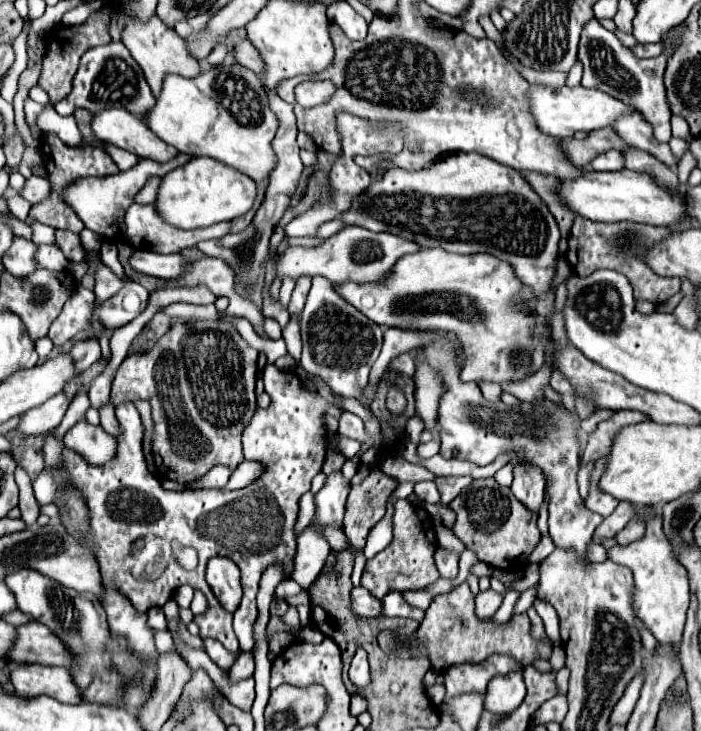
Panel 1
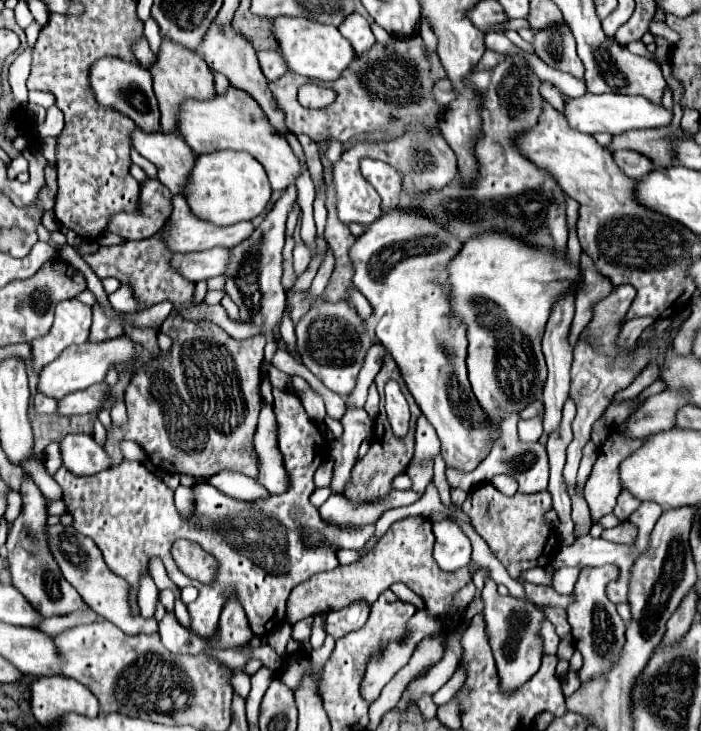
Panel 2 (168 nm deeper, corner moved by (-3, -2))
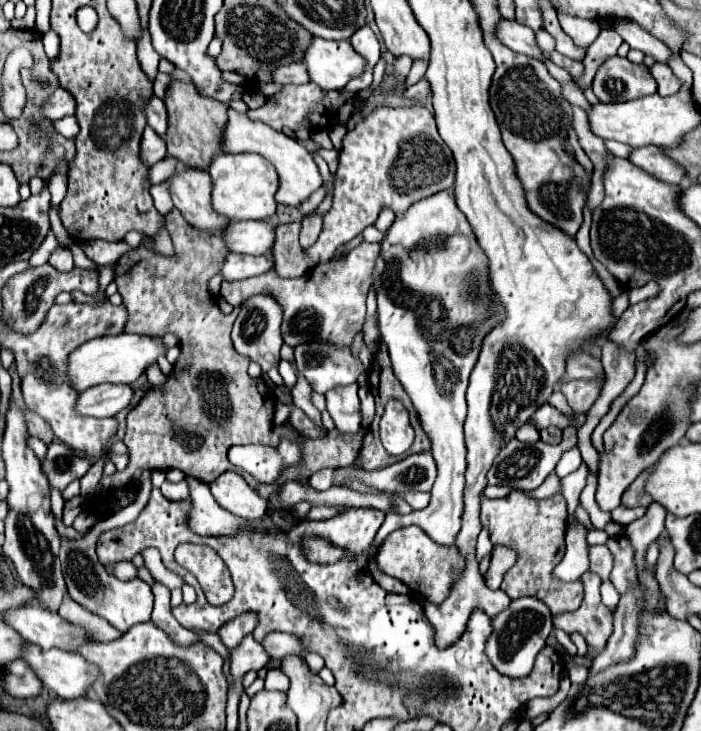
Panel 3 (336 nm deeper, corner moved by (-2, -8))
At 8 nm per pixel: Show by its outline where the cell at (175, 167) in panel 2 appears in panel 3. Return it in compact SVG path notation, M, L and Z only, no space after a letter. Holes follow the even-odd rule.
M178 164L168 182L174 206L194 228L220 232L228 224L210 208L210 174L206 170Z

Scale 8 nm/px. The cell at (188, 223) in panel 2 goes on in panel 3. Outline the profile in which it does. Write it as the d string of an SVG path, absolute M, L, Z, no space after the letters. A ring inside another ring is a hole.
M262 220L248 222L230 222L222 230L222 240L230 252L240 254L268 254L274 244L274 226Z

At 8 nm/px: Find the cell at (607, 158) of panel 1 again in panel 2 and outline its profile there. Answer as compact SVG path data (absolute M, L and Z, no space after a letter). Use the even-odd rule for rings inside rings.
M617 150L615 152L615 162L631 178L643 178L645 174L649 174L655 168L651 158L639 154L635 150Z

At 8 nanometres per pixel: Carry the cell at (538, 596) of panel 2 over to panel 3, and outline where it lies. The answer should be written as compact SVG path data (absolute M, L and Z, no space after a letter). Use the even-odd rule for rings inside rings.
M516 490L508 494L506 498L500 500L490 500L486 496L480 498L480 522L482 528L488 526L490 530L490 540L494 546L508 546L514 552L518 552L516 564L504 574L502 580L502 590L512 598L522 598L522 596L534 596L542 600L554 616L564 614L564 612L574 612L580 602L582 602L582 582L572 582L564 584L552 578L554 566L562 560L564 556L564 534L566 534L566 500L562 494L550 496L546 500L534 500L528 498L524 492Z

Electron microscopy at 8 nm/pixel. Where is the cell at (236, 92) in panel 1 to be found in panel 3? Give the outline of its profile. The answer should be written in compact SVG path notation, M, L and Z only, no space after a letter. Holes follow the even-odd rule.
M227 111L228 122L224 124L222 130L222 152L224 154L242 154L242 152L254 152L266 158L278 174L278 192L276 192L276 202L288 204L288 206L298 206L302 200L306 200L314 190L322 186L322 176L318 172L318 166L312 160L312 154L294 138L286 136L284 132L278 132L270 128L268 124L260 120L250 120L246 112Z

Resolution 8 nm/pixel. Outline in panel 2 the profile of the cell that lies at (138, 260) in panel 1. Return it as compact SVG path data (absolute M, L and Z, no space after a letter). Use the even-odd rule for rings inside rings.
M211 248L203 252L191 252L191 254L175 254L173 256L173 266L181 270L181 274L191 280L207 280L213 276L221 276L223 270L227 270L229 258L229 248Z

